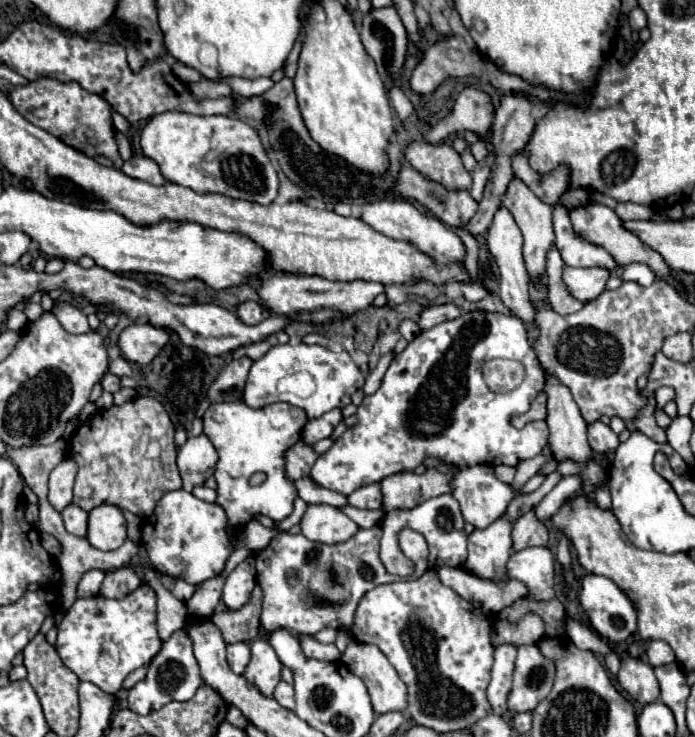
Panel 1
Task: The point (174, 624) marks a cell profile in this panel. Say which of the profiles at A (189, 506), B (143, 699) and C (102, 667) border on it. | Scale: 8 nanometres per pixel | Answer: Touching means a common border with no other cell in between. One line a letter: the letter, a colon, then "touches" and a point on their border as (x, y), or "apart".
A: touches (155, 571)
B: touches (171, 634)
C: touches (155, 610)

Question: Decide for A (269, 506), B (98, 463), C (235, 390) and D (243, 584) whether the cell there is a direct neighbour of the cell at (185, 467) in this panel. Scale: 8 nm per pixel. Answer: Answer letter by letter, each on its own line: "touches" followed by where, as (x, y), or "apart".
A: touches (215, 450)
B: touches (177, 465)
C: apart
D: apart

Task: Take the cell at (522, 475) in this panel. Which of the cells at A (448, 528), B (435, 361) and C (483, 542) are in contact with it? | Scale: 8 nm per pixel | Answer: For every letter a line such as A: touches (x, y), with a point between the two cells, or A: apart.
A: apart
B: touches (533, 457)
C: apart

